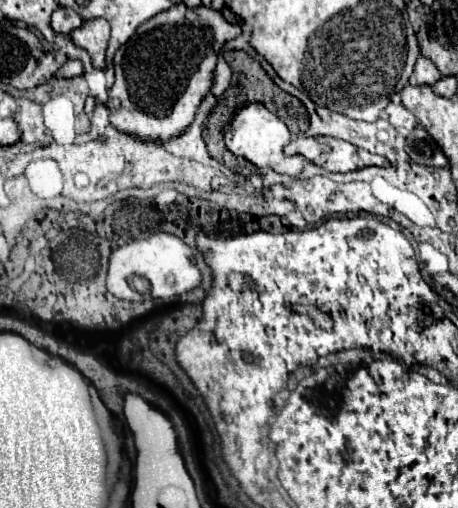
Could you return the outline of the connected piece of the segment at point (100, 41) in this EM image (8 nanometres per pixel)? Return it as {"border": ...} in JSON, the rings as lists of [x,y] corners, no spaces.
{"border":[[[104,18],[84,20],[80,28],[70,32],[70,38],[72,38],[72,42],[76,46],[84,48],[90,54],[92,64],[96,68],[104,68],[106,66],[104,52],[106,52],[108,40],[110,40],[110,26],[108,26],[108,22]]]}

